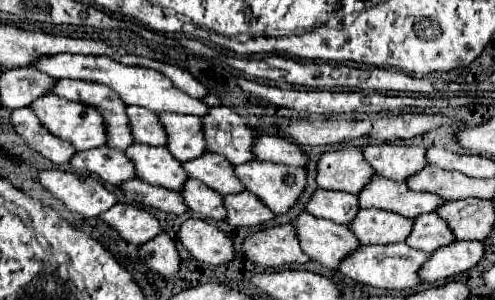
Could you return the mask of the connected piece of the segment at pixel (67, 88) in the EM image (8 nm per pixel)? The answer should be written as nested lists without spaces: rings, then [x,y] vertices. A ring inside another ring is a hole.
[[[59,80],[53,94],[95,106],[107,122],[107,146],[127,150],[127,146],[133,144],[129,134],[129,118],[125,114],[127,104],[121,102],[121,98],[109,86],[85,80]]]

